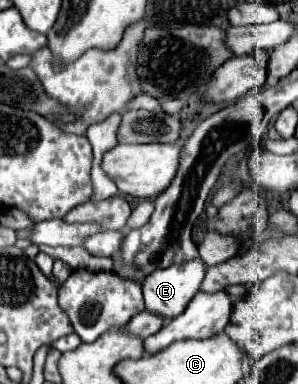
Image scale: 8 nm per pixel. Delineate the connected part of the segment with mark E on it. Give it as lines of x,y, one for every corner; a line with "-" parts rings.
201,258
155,270
143,282
145,308
161,314
165,320
179,316
199,292
205,270
207,266

